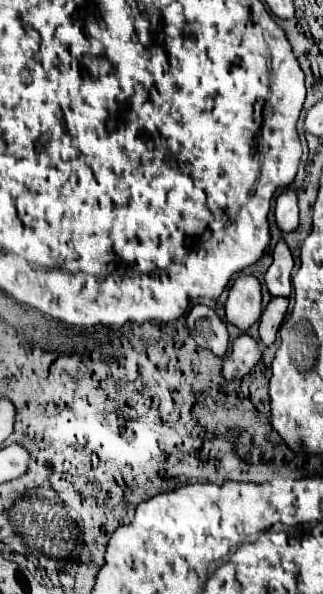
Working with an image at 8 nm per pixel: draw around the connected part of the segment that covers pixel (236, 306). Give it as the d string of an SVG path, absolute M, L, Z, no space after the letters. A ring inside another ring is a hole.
M239 275L239 279L229 289L225 303L227 321L247 331L261 317L261 283L253 275Z

